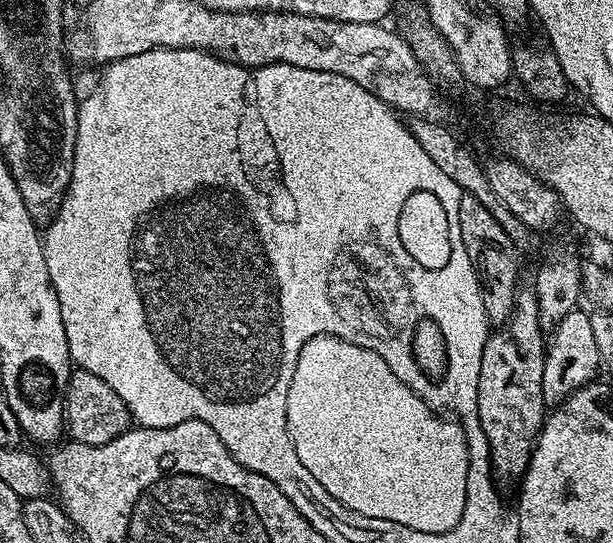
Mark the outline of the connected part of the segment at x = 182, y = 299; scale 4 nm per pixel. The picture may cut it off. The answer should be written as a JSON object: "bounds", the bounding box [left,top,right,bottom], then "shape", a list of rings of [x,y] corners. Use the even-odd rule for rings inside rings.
{"bounds":[41,48,488,428],"shape":[[[153,48],[144,54],[136,54],[132,58],[117,60],[115,64],[105,65],[102,81],[98,84],[98,89],[77,105],[78,125],[75,130],[75,144],[73,150],[73,160],[70,163],[70,181],[65,187],[64,195],[57,205],[54,217],[50,220],[46,232],[41,237],[42,254],[46,259],[46,269],[50,275],[50,285],[54,288],[54,293],[60,304],[60,314],[64,330],[66,331],[66,342],[70,351],[70,359],[79,369],[90,371],[111,387],[120,399],[126,404],[133,423],[143,428],[171,428],[180,421],[188,420],[193,417],[193,409],[198,408],[198,413],[193,419],[210,421],[212,418],[212,406],[214,400],[222,402],[247,400],[249,404],[256,404],[256,374],[262,374],[270,382],[270,372],[264,370],[268,366],[268,360],[278,360],[282,358],[282,348],[286,338],[304,338],[308,342],[316,335],[337,336],[341,340],[355,343],[358,341],[360,332],[374,332],[374,338],[370,336],[370,342],[382,340],[382,338],[416,338],[416,346],[428,344],[428,358],[422,356],[422,364],[436,370],[444,370],[442,366],[446,364],[444,356],[452,356],[450,366],[454,366],[454,376],[462,378],[460,374],[464,362],[466,362],[466,380],[468,384],[478,384],[480,378],[480,354],[482,347],[486,344],[488,335],[488,321],[484,302],[482,301],[482,286],[478,282],[478,273],[474,271],[474,264],[468,258],[468,250],[464,250],[464,238],[460,238],[460,214],[458,213],[458,199],[464,192],[458,188],[456,182],[448,178],[447,175],[436,166],[421,148],[419,139],[409,128],[406,129],[401,124],[399,117],[373,91],[356,86],[346,76],[338,76],[334,72],[317,72],[307,68],[297,68],[291,64],[264,64],[261,68],[243,68],[241,64],[232,64],[228,60],[220,60],[217,56],[212,56],[208,52],[202,52],[198,48]],[[410,199],[431,200],[438,208],[406,208],[406,203]],[[418,330],[426,332],[424,340],[418,342]]]}

